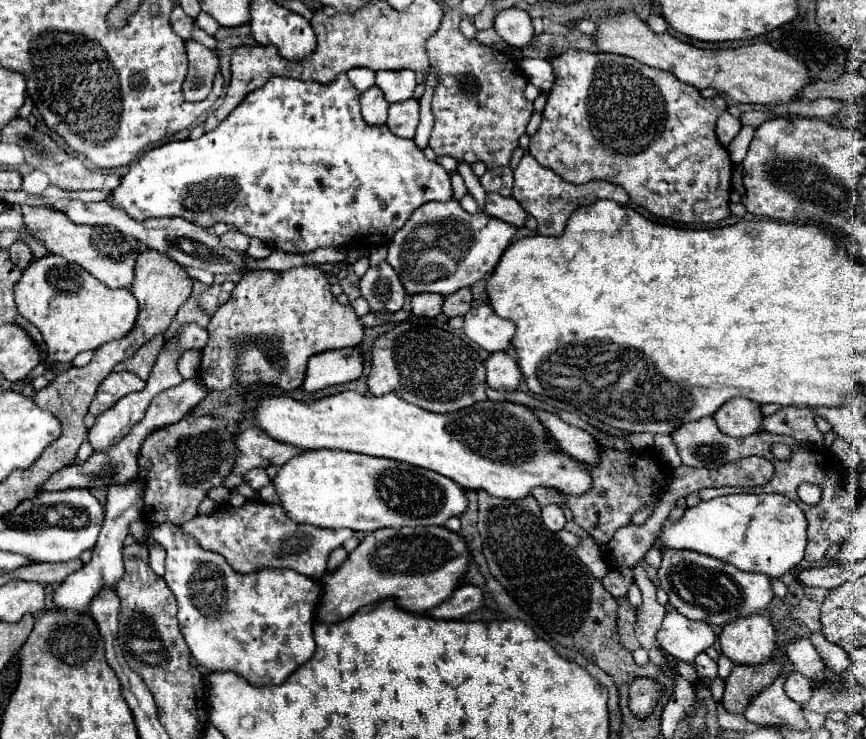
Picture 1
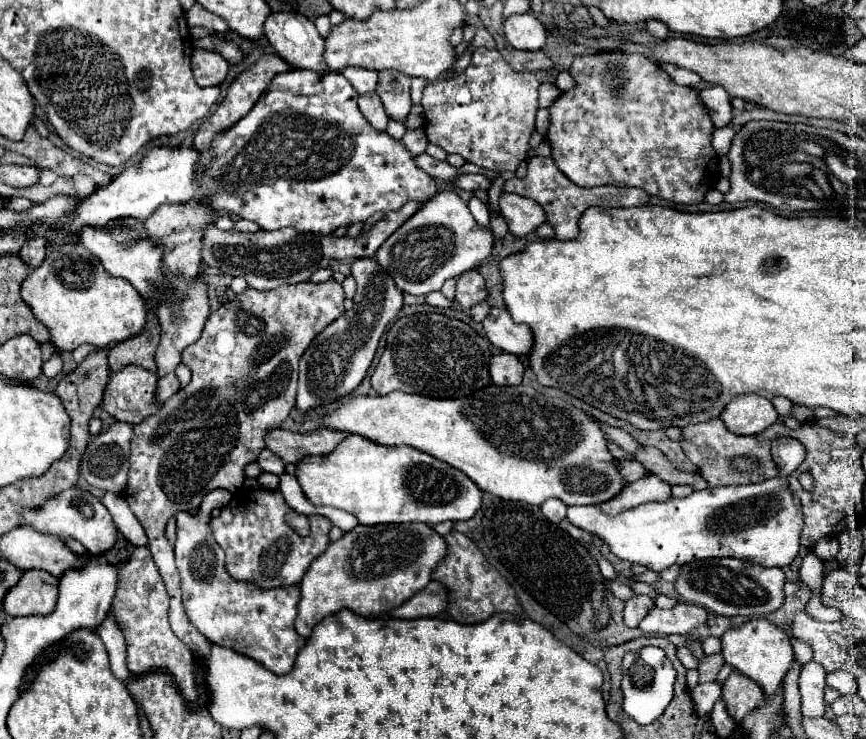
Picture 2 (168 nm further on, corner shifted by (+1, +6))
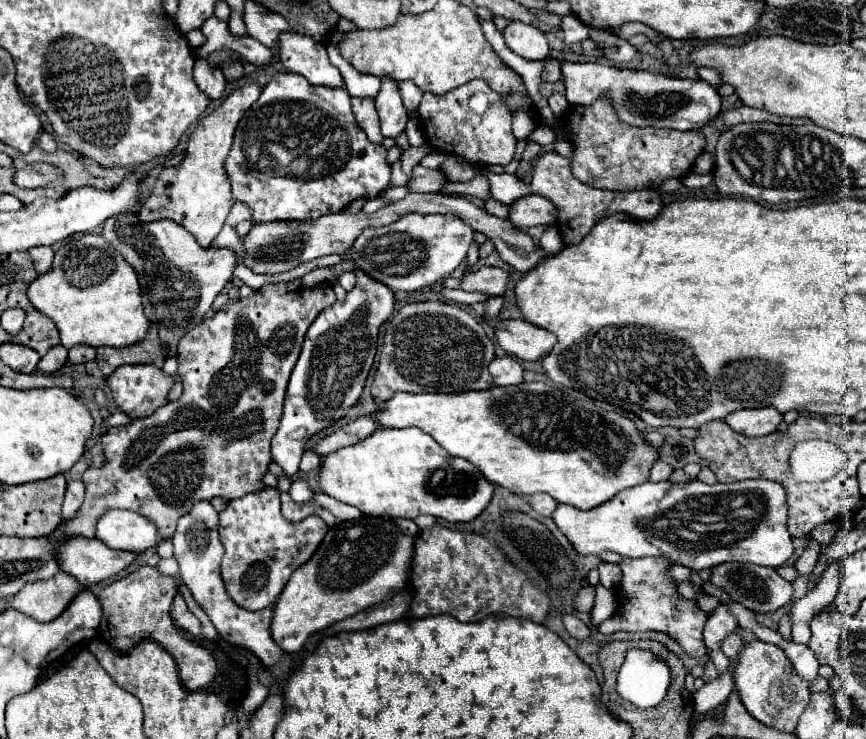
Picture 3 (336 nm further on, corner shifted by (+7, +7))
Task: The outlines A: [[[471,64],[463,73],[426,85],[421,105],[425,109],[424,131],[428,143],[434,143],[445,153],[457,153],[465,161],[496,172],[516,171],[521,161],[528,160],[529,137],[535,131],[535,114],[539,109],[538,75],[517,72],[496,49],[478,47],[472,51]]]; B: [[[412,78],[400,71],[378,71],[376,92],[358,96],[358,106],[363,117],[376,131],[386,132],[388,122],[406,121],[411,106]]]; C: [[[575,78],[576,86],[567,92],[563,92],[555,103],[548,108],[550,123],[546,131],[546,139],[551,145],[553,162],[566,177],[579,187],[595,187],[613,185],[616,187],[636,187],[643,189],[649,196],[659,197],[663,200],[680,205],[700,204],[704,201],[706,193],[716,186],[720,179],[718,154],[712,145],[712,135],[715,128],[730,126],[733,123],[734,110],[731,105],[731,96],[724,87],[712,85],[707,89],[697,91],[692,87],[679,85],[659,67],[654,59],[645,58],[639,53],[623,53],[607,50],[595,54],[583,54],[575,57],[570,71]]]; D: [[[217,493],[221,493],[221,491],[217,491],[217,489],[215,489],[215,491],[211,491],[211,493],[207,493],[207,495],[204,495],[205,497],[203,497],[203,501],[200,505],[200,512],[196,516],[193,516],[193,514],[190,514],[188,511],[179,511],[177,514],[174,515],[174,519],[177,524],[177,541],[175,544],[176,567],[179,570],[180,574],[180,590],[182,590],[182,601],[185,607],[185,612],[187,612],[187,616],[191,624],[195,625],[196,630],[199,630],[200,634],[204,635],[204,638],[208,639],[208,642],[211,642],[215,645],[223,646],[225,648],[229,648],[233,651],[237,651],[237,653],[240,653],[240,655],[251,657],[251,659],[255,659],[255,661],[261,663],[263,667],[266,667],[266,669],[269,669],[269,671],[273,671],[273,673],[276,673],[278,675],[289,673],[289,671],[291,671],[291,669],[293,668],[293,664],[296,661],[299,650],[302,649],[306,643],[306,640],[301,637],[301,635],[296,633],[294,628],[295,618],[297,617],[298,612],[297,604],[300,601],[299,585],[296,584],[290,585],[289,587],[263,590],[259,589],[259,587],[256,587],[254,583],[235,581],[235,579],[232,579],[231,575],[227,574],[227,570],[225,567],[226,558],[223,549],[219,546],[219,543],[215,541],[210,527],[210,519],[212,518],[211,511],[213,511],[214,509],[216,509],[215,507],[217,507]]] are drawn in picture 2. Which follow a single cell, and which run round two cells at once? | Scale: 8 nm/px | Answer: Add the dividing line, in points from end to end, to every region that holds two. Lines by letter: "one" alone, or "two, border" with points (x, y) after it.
A: one
B: two, border (376, 91), (382, 103), (384, 113), (390, 119)
C: two, border (698, 91), (698, 101), (706, 111), (710, 121), (716, 127)
D: one

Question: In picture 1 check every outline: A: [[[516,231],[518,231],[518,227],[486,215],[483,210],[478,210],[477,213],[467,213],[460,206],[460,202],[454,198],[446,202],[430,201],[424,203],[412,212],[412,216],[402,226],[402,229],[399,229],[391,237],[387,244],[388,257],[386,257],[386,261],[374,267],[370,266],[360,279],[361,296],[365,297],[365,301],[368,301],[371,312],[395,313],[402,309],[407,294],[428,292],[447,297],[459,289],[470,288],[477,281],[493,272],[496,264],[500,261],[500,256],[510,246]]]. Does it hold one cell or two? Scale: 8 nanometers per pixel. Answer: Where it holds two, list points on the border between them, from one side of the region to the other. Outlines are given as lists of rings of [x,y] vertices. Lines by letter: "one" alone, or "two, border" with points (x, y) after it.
A: two, border (385, 262), (395, 272), (407, 293)

